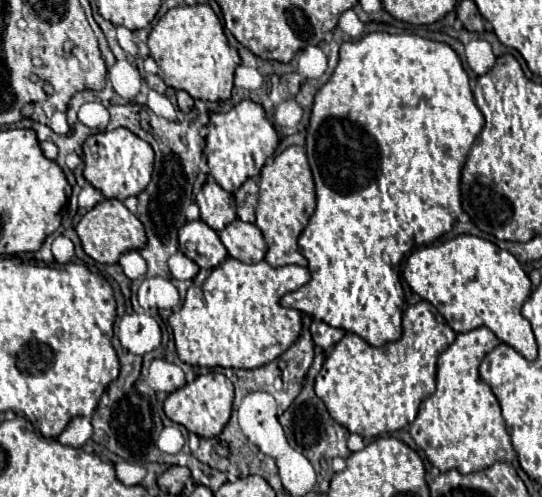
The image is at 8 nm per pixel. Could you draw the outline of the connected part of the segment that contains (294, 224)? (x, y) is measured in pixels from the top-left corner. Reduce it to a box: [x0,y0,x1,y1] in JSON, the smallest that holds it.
[256,147,316,267]

